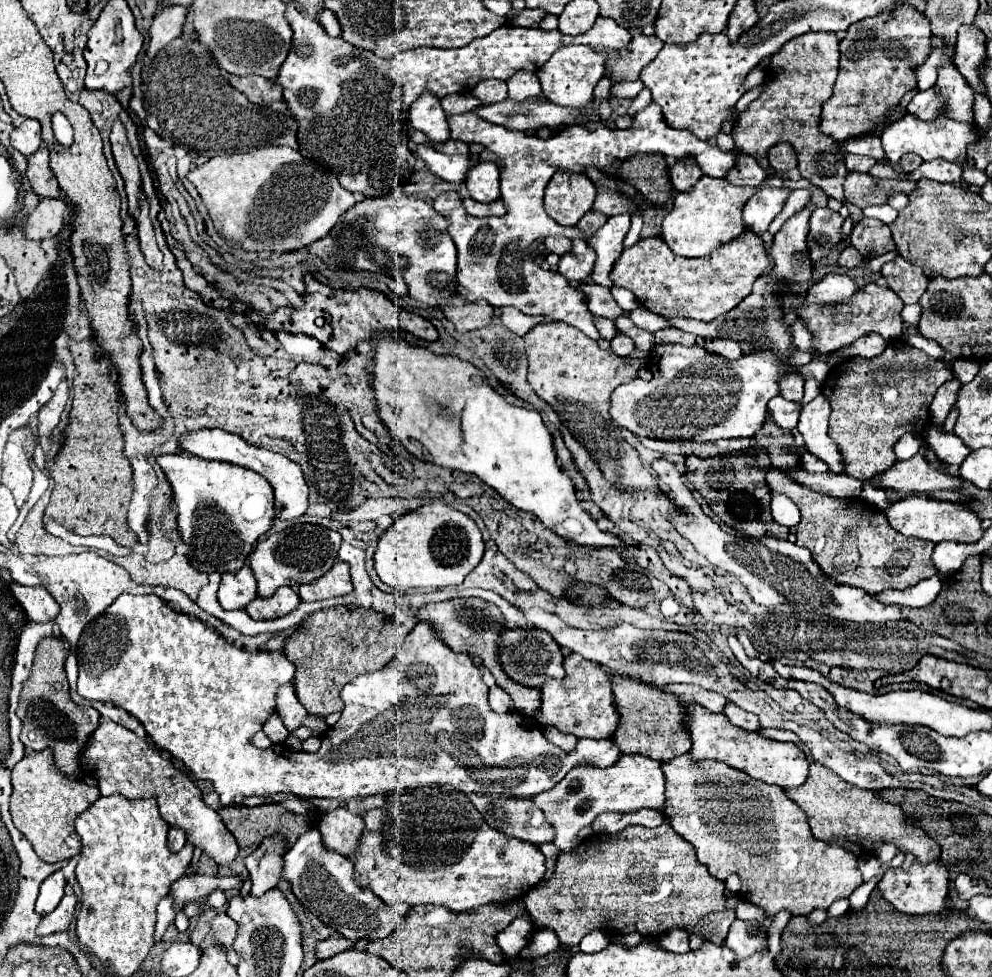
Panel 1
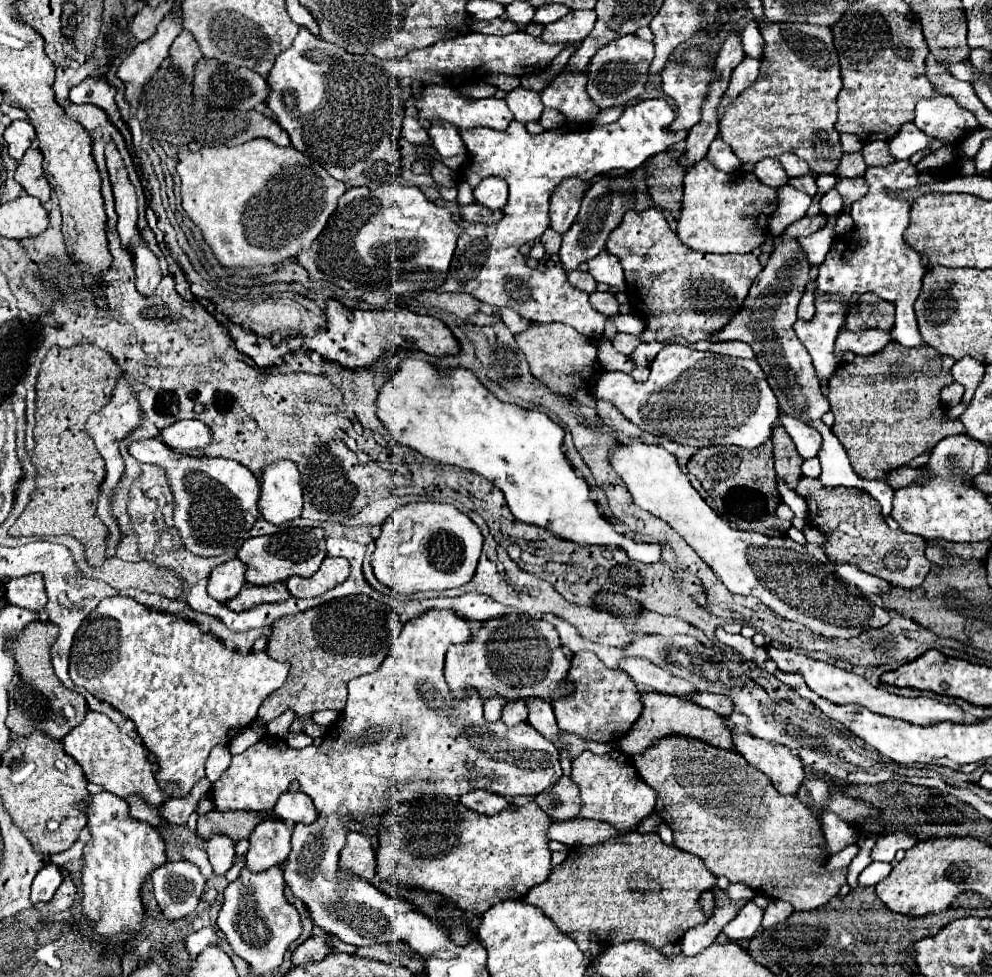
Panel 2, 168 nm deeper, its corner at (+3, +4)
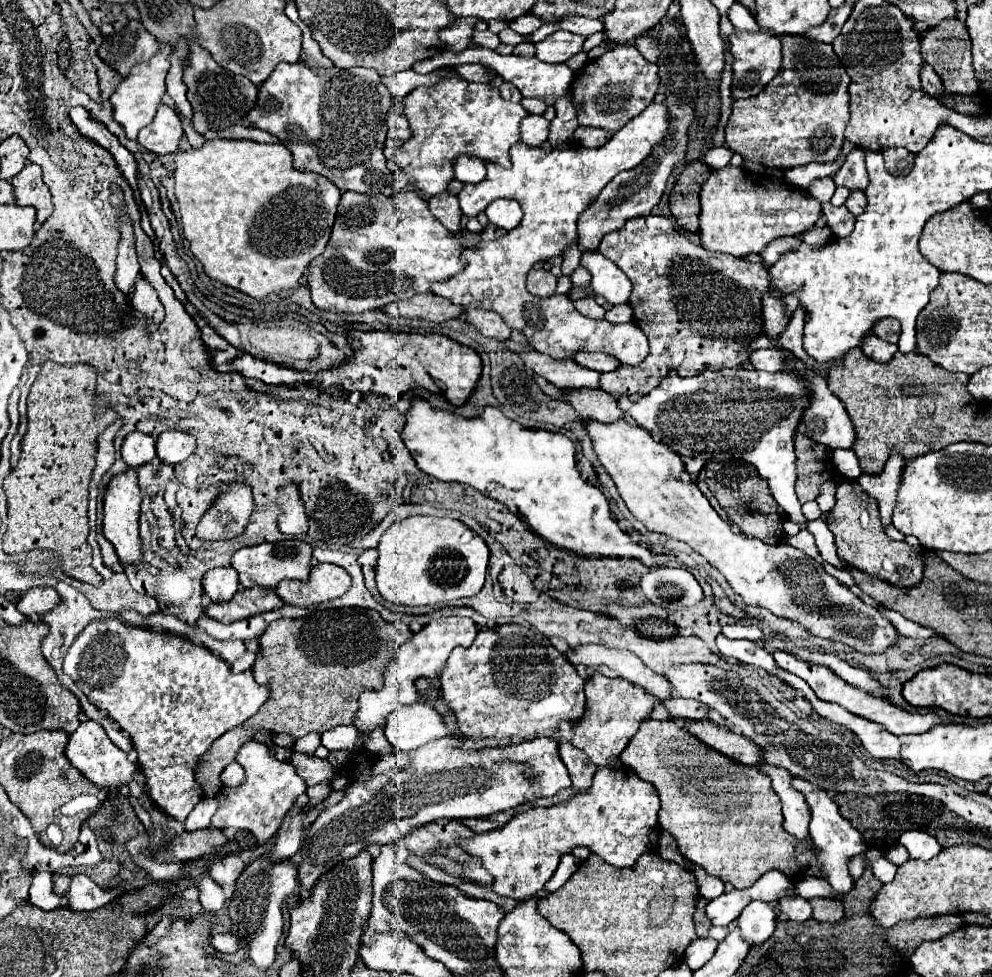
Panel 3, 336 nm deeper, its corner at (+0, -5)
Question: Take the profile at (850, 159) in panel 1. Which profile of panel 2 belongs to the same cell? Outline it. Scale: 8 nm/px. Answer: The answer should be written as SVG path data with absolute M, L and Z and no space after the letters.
M873 141L873 143L865 143L863 149L863 159L865 159L865 165L889 165L893 163L895 159L889 155L889 149L887 149L887 143L885 141Z

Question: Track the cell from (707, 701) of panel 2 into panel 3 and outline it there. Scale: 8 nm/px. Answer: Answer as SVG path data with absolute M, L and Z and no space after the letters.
M668 698L664 702L660 702L666 712L668 718L672 720L704 720L708 716L708 706L702 706L700 702L694 700L684 700L684 698Z

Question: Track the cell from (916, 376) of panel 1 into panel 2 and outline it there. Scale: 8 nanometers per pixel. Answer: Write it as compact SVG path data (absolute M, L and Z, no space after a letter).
M891 341L885 345L881 353L875 355L867 357L855 353L843 355L843 361L835 369L827 385L827 397L831 403L831 411L835 415L835 423L831 429L835 437L843 443L851 459L851 465L859 477L881 479L883 473L887 473L893 467L909 463L929 447L935 447L943 437L963 433L963 425L959 419L945 421L943 417L945 409L939 401L939 389L943 389L943 385L949 385L953 381L951 377L953 363L955 363L953 357L941 355L925 343L907 349L897 341Z

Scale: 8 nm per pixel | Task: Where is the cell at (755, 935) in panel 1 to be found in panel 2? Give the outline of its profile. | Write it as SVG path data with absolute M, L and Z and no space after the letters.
M749 901L739 913L735 919L731 919L723 933L729 941L735 941L735 943L747 943L749 939L753 939L753 935L757 933L757 929L761 927L761 917L763 917L763 911L753 905L753 901Z

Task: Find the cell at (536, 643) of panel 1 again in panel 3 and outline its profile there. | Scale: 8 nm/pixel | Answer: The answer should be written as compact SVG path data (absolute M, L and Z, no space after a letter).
M518 624L480 630L472 646L454 648L440 680L444 682L442 696L456 718L460 734L472 740L496 738L500 746L520 744L538 736L546 736L550 734L550 730L574 724L584 716L586 710L584 680L578 676L576 668L550 644L546 636Z

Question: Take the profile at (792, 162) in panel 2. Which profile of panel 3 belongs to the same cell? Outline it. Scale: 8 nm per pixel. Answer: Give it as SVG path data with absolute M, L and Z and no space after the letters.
M820 178L818 182L812 182L808 186L810 194L818 200L818 202L830 202L836 186L834 186L834 180L832 178Z

